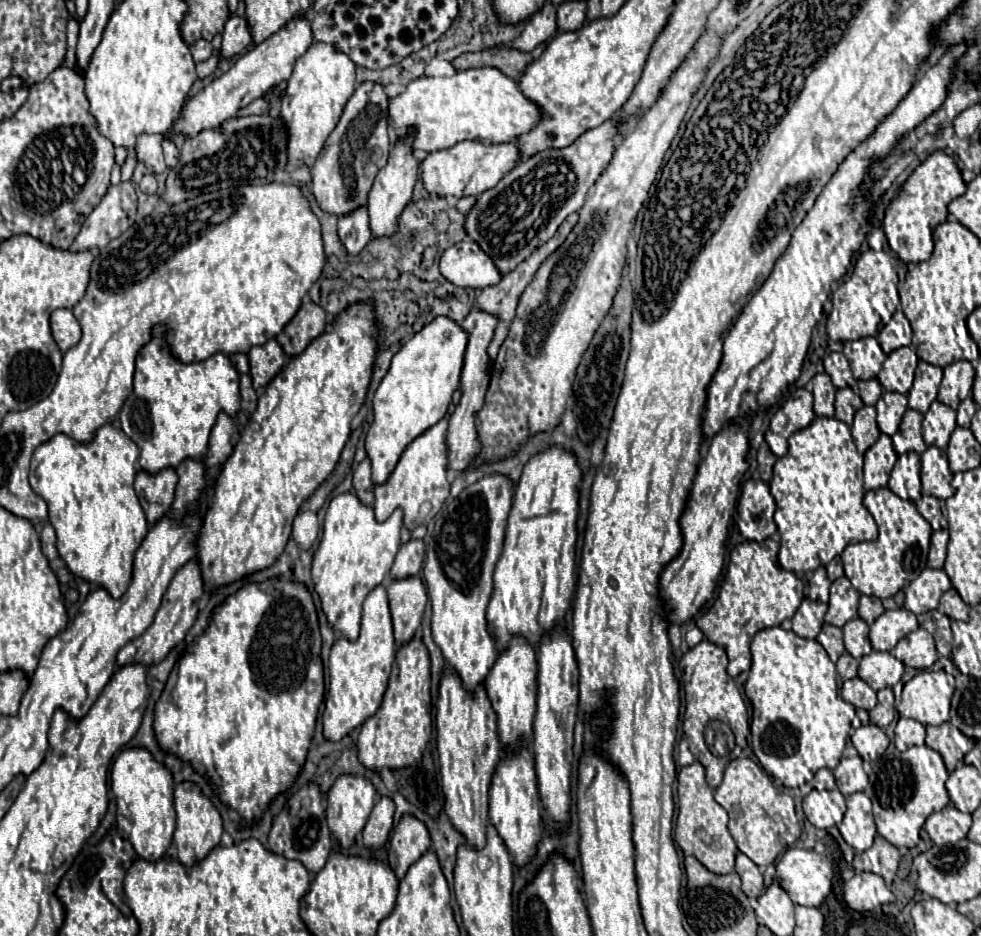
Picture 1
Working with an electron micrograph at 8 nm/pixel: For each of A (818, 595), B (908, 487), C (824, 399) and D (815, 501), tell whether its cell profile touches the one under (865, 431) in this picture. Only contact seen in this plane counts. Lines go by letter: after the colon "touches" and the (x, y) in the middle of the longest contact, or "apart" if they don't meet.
A: apart
B: apart
C: apart
D: touches (854, 442)

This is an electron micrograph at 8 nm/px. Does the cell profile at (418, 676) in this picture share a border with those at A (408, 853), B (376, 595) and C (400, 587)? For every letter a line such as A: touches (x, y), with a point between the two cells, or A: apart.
A: apart
B: touches (384, 690)
C: touches (407, 642)

